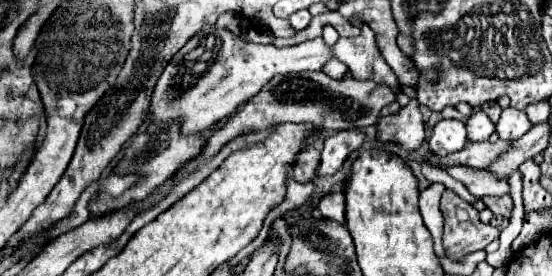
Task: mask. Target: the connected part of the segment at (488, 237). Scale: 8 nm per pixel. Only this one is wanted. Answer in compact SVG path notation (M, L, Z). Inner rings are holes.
M446 189L440 201L444 212L444 250L450 260L462 260L464 256L486 248L498 238L500 230L490 224L482 224L478 210L452 190Z

